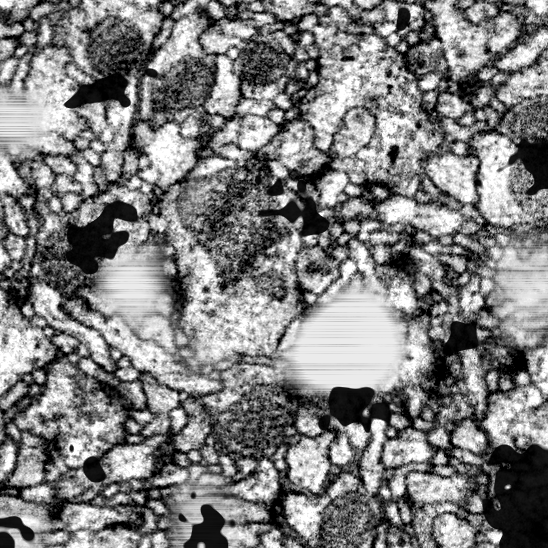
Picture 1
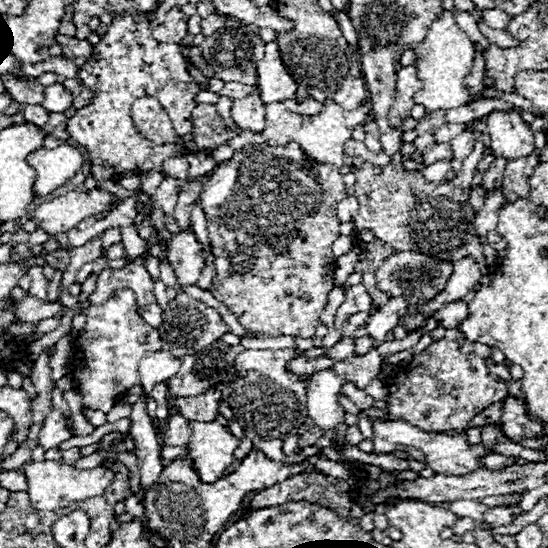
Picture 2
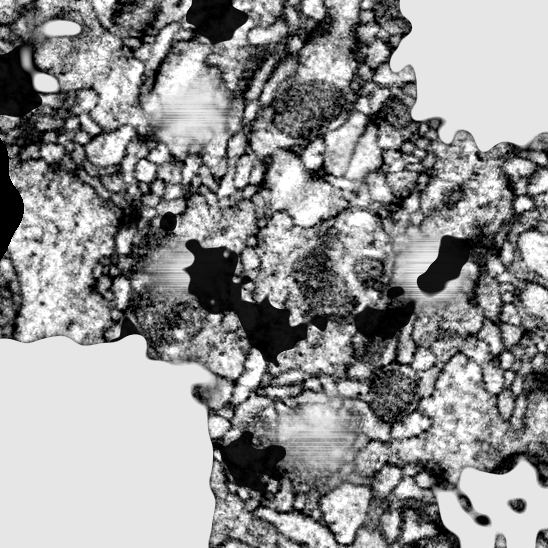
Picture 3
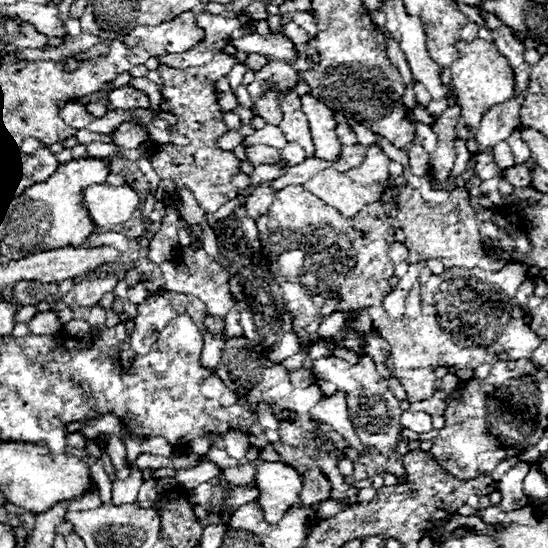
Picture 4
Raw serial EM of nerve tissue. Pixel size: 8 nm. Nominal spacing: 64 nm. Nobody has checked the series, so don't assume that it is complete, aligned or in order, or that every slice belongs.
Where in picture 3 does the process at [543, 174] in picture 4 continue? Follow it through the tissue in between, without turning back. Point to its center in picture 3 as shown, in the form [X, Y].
[115, 184]

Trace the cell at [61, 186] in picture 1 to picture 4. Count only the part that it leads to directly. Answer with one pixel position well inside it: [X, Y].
[486, 168]

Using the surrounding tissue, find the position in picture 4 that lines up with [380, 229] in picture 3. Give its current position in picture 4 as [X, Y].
[275, 203]

